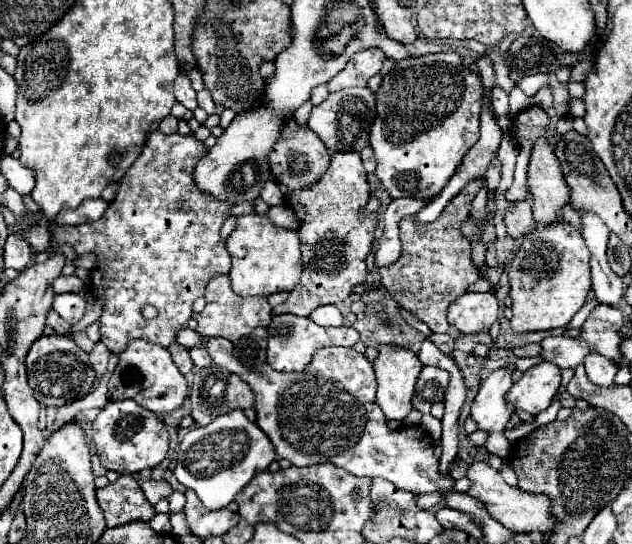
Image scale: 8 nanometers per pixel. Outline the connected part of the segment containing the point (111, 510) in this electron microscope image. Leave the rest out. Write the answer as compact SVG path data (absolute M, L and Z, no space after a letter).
M118 475L114 483L96 489L96 501L106 517L106 527L126 525L126 521L150 521L156 511L144 497L132 475Z

